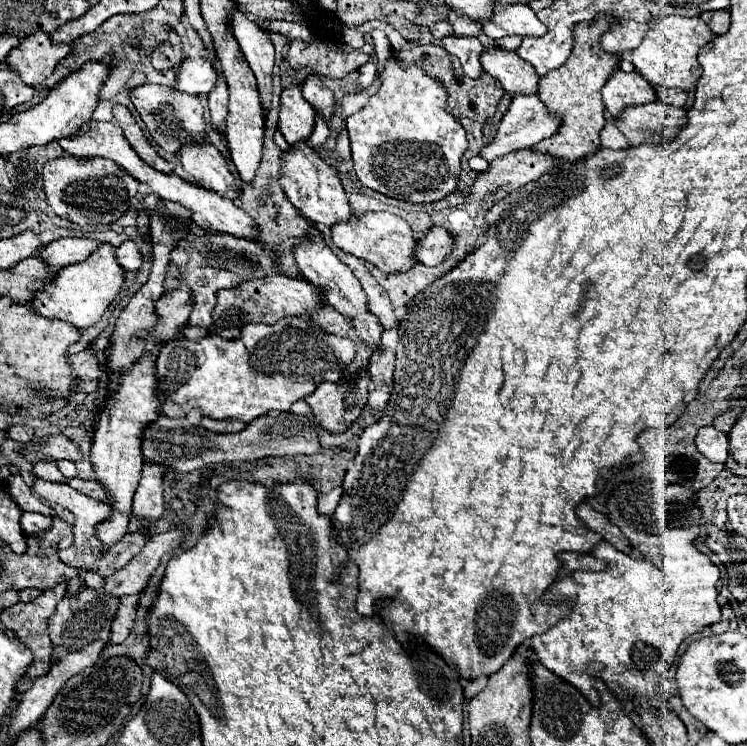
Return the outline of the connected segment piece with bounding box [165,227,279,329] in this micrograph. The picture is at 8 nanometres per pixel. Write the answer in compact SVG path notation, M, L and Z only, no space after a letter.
M191 227L187 237L179 239L177 247L173 247L171 251L171 261L165 277L165 293L177 289L179 283L187 283L187 287L193 291L193 301L195 301L187 325L209 329L213 325L211 311L215 307L217 291L233 289L245 281L275 275L275 273L279 273L279 255L267 249L263 243Z

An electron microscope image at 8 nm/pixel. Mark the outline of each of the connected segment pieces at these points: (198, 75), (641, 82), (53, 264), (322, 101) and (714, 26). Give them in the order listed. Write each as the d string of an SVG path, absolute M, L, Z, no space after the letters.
M205 57L183 59L175 71L177 91L191 95L207 95L215 85L215 69Z
M615 69L611 73L611 77L603 85L601 93L603 93L605 109L613 117L621 111L621 107L651 103L657 99L655 87L647 79L643 79L637 71L625 73L621 69Z
M65 237L65 239L57 239L57 241L51 241L45 247L41 247L39 253L37 253L37 257L47 267L51 267L53 271L59 271L65 265L79 263L79 261L87 259L95 251L97 245L99 245L99 241Z
M309 75L301 83L301 91L303 91L303 97L313 105L313 109L319 111L329 123L333 115L333 103L335 103L331 89L319 77Z
M721 9L721 11L705 11L705 13L701 15L701 19L711 27L711 31L713 31L715 35L725 33L725 31L729 29L729 23L731 23L731 15L729 15L729 11L725 11L725 9Z

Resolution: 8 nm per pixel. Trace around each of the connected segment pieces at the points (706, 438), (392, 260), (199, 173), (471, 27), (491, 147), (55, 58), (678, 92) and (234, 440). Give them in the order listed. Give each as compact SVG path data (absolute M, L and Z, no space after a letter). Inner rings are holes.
M701 427L695 437L697 449L713 463L725 463L729 455L729 443L727 435L723 431L717 431L715 427Z
M367 211L361 215L353 215L349 221L339 221L331 227L331 239L335 247L351 253L363 261L371 261L385 273L399 273L407 271L413 265L413 249L417 239L413 237L411 227L393 213L375 213Z
M189 145L179 153L183 169L207 189L235 201L241 195L237 179L227 167L227 159L211 145Z
M449 9L447 21L451 23L453 35L457 35L457 37L465 37L465 35L473 35L473 37L475 37L475 35L479 35L479 31L481 31L481 25L479 25L479 23L475 23L475 21L469 19L469 17L459 15L455 9Z
M515 95L511 99L511 105L509 105L507 113L503 115L503 119L499 123L499 131L497 131L495 139L489 145L485 145L479 155L485 161L493 161L497 157L503 157L507 153L511 153L511 151L531 147L531 145L539 143L541 139L547 139L557 129L559 129L559 119L555 119L555 115L551 115L547 111L547 107L543 107L543 103L539 101L537 95Z
M35 33L29 37L19 39L19 45L11 49L11 53L5 59L5 67L15 71L23 83L27 85L39 85L45 81L55 65L71 53L73 45L55 47L47 33Z
M663 89L663 95L659 95L659 99L673 105L673 107L685 107L687 95L689 93L683 89Z
M289 411L257 417L255 421L247 423L243 431L231 433L231 435L219 435L203 427L195 427L185 417L171 419L171 417L159 415L153 423L145 427L143 441L141 441L143 459L147 463L165 465L177 473L189 473L189 471L207 467L211 463L221 463L221 461L255 461L261 457L271 457L271 455L285 457L285 455L295 455L295 453L313 455L319 449L321 449L321 441L317 435L317 425L315 425L313 415L307 417L307 415L295 415Z

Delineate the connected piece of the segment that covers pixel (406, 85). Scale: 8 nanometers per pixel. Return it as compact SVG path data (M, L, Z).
M395 51L389 53L385 67L379 73L379 91L369 97L367 105L347 117L351 153L357 179L383 195L413 203L433 203L455 191L461 171L461 157L467 151L467 137L461 123L447 111L447 87L427 75L417 65L401 65Z

